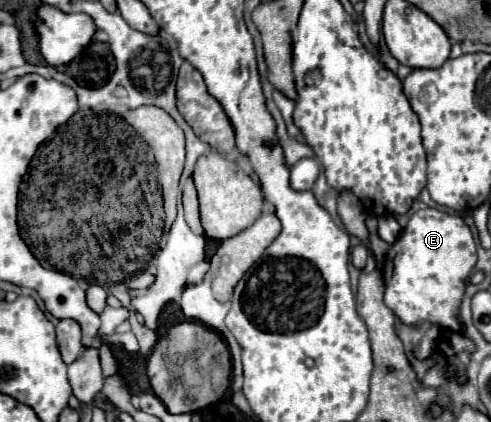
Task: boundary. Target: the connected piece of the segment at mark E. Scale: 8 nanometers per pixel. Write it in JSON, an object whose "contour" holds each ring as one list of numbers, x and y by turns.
{"contour":[[435,208,417,210,387,252,383,264,385,304,407,326,431,322,443,330,457,332,461,328,457,318,461,298,475,262,475,240,463,217]]}

